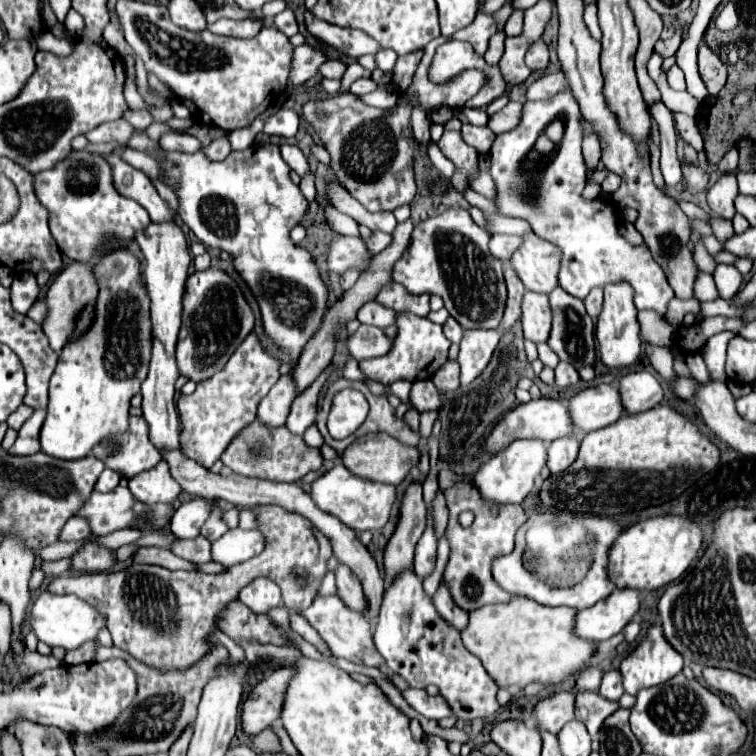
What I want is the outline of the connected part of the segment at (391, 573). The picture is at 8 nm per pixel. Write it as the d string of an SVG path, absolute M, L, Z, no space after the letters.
M412 482L406 488L400 500L398 520L400 522L396 524L396 530L384 548L386 584L390 584L400 572L412 568L414 548L426 528L426 504L420 482Z

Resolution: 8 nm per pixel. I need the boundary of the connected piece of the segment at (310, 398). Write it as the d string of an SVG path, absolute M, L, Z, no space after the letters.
M328 364L328 366L324 368L324 372L322 372L304 392L300 392L300 394L294 398L290 416L288 416L288 420L286 420L288 430L292 430L292 432L296 432L298 436L302 436L304 430L306 430L310 424L314 424L314 420L316 420L316 406L318 406L318 394L320 394L320 390L322 390L324 382L334 374L334 370L336 370L336 364Z

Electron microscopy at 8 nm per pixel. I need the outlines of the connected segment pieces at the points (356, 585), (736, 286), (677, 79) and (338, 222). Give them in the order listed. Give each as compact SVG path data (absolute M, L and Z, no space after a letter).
M340 564L336 568L336 584L338 584L338 596L344 600L344 604L348 604L348 608L360 614L368 612L368 602L364 600L366 596L362 592L362 584L348 566Z
M718 264L716 272L714 272L714 280L716 280L720 296L724 300L730 300L740 290L742 274L732 264Z
M676 64L666 70L666 76L668 76L668 84L670 84L674 90L684 90L684 88L686 88L686 84L684 84L684 72L682 72Z
M328 208L328 220L332 222L332 226L340 232L340 234L352 234L352 236L360 236L358 234L358 224L348 218L348 215L340 213L336 208Z

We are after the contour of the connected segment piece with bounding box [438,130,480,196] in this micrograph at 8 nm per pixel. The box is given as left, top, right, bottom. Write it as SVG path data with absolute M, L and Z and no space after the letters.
M444 130L442 138L438 140L438 146L442 154L454 164L454 174L450 178L456 192L464 196L466 188L470 188L470 182L478 178L478 152L468 146L460 132L456 130Z

